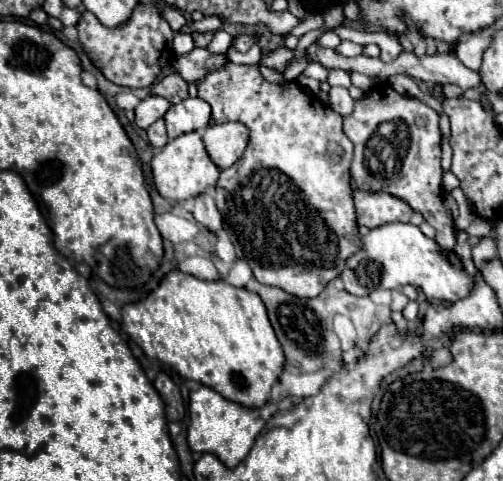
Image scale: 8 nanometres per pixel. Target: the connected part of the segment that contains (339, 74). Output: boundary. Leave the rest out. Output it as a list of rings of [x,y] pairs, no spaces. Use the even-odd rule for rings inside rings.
[[[330,71],[328,73],[328,83],[330,85],[342,85],[342,87],[350,87],[350,75],[346,71]]]

